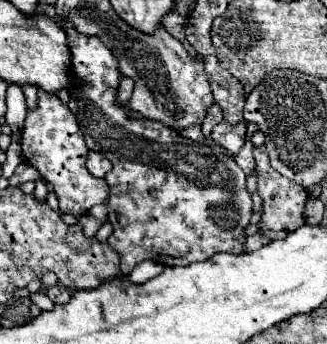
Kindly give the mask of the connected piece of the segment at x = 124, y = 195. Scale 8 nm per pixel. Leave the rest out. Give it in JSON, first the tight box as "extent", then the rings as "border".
{"extent":[61,21,253,275],"border":[[[65,21],[61,23],[67,31],[67,37],[69,37],[69,49],[71,49],[71,69],[73,69],[73,75],[83,81],[77,89],[73,89],[69,95],[69,109],[75,113],[79,125],[81,125],[81,131],[83,131],[83,137],[85,137],[85,143],[89,149],[93,151],[99,151],[101,155],[105,155],[111,163],[113,163],[113,169],[111,173],[105,175],[105,181],[109,185],[109,199],[107,199],[107,207],[109,207],[109,223],[113,225],[113,233],[109,235],[107,243],[111,245],[111,249],[115,249],[121,257],[121,273],[123,275],[129,275],[133,271],[133,267],[141,261],[157,261],[161,265],[191,265],[195,261],[205,261],[209,257],[213,257],[215,253],[221,253],[221,251],[227,251],[227,253],[243,253],[243,243],[245,243],[245,233],[243,229],[249,225],[251,221],[251,215],[253,215],[253,201],[251,201],[251,195],[247,193],[245,189],[245,173],[241,171],[241,167],[233,161],[233,157],[229,157],[221,147],[217,145],[205,145],[205,143],[197,143],[197,141],[191,141],[187,137],[181,137],[175,129],[159,123],[159,121],[133,121],[127,117],[127,107],[121,107],[115,103],[115,95],[117,95],[117,87],[119,87],[119,69],[117,69],[117,63],[115,63],[115,57],[111,55],[111,51],[97,39],[97,37],[85,37],[81,33],[77,33],[71,25],[67,25]]]}

